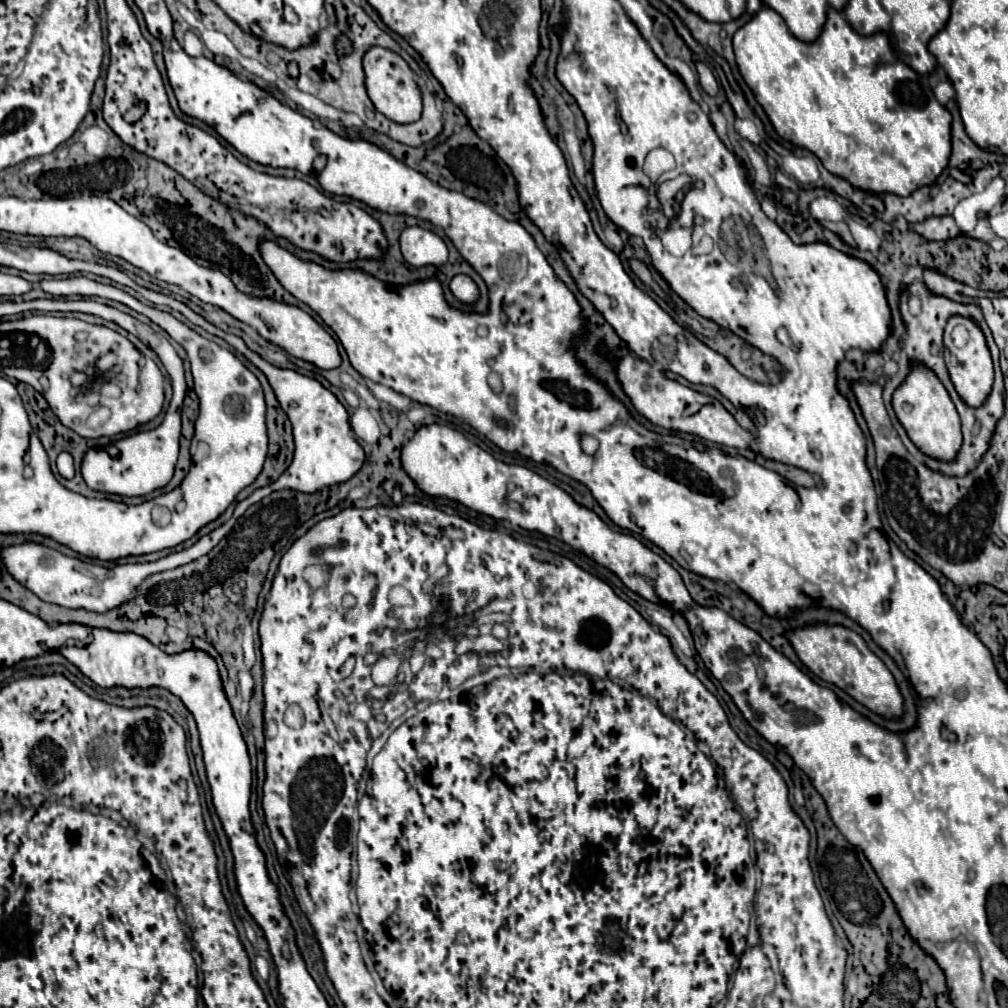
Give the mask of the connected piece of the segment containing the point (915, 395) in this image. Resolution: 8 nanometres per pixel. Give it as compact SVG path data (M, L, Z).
M911 363L911 369L905 377L905 381L895 389L893 393L893 409L901 425L905 427L909 439L929 457L935 459L953 459L955 453L961 447L961 425L959 425L959 415L955 413L955 405L931 369L925 365L915 365Z

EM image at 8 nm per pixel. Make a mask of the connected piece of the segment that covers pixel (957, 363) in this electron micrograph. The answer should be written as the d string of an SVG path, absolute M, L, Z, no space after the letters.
M953 315L947 321L947 331L951 331L957 323L963 323L967 327L967 331L969 331L969 343L965 347L961 347L961 349L957 349L955 345L945 345L945 363L947 363L951 381L953 381L955 389L957 389L957 393L959 393L959 397L967 405L979 407L987 399L987 395L991 391L991 385L993 385L993 361L991 361L991 353L989 353L985 335L979 329L979 325L975 325L975 321L971 321L969 317Z

